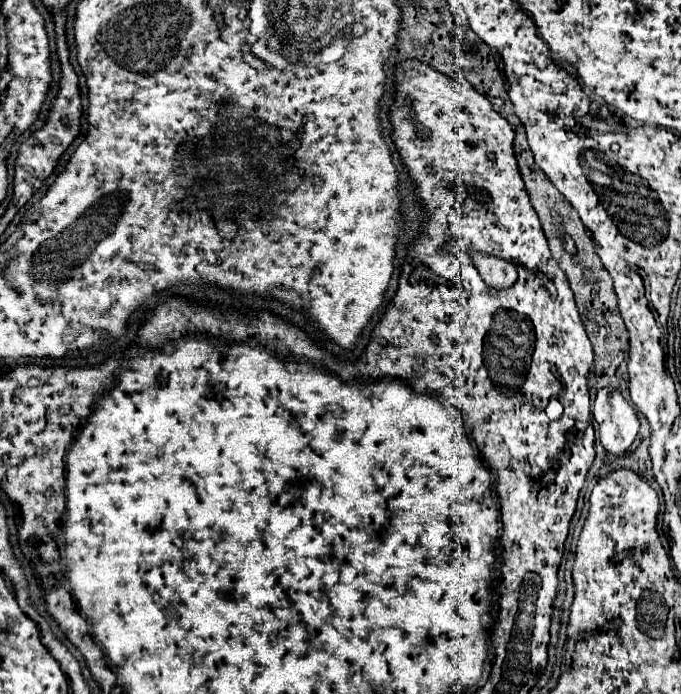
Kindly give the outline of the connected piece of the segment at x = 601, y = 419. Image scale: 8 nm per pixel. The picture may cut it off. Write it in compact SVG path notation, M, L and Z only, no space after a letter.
M612 387L598 389L594 401L594 419L602 447L614 455L624 455L638 433L636 411L620 391Z

